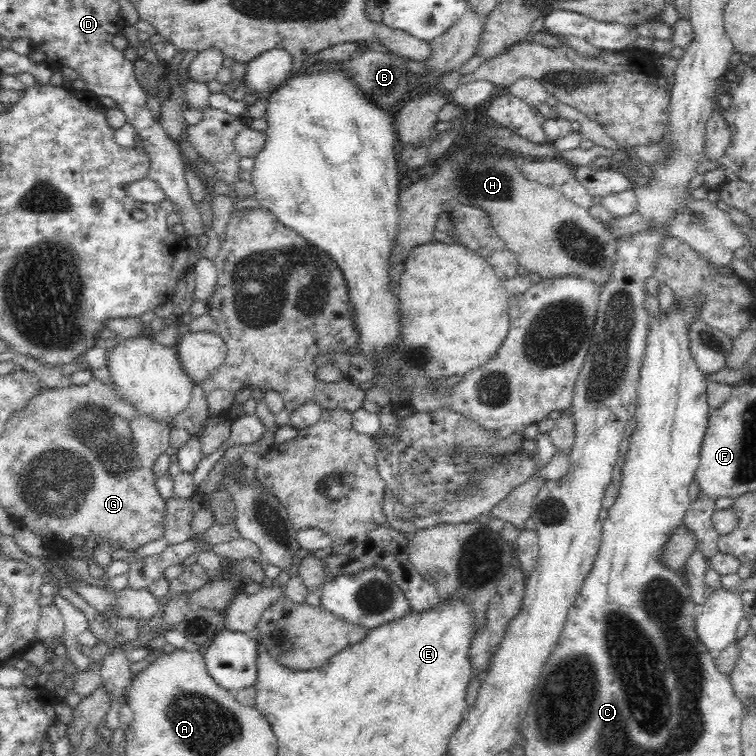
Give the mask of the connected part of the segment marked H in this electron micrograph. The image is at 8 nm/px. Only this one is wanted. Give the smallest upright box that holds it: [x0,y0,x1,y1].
[390,138,618,289]

